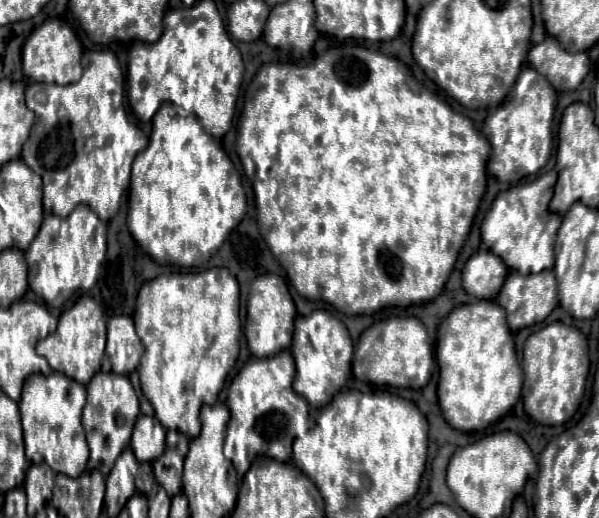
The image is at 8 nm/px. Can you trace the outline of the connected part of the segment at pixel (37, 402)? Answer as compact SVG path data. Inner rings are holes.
M53 372L49 376L35 374L27 378L23 386L23 396L19 400L21 420L23 420L23 438L25 454L31 464L41 464L43 460L51 466L53 472L61 472L77 478L89 460L89 448L83 436L81 410L85 404L85 386Z

